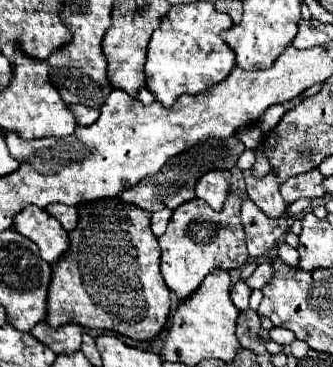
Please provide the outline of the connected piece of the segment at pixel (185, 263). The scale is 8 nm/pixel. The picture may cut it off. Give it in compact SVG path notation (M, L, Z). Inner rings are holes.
M235 193L227 197L223 211L213 211L203 199L191 199L173 211L167 231L159 237L159 247L163 279L179 301L191 297L211 269L219 267L231 271L241 269L247 263L249 253L239 213L241 199Z

